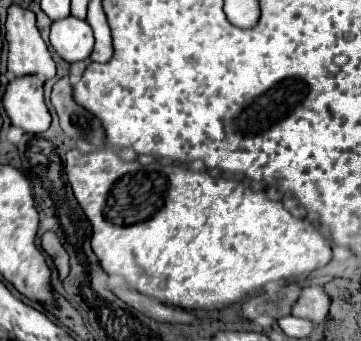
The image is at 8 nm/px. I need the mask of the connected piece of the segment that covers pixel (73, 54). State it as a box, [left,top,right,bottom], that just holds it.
[49,16,93,64]

